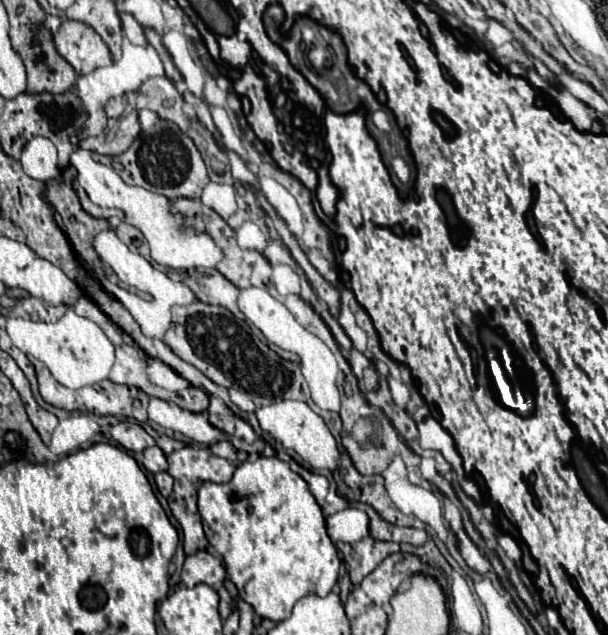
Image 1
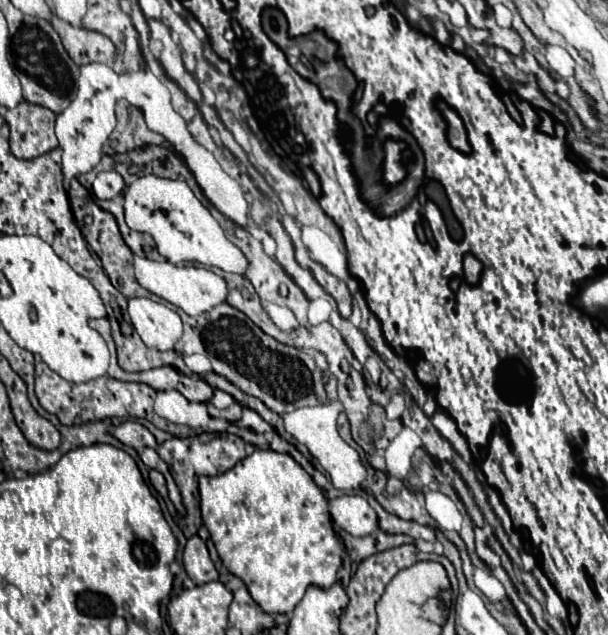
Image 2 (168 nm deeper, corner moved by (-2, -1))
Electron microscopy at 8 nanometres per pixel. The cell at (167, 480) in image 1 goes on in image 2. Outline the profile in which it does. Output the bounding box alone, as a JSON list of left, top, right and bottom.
[150,469,168,499]

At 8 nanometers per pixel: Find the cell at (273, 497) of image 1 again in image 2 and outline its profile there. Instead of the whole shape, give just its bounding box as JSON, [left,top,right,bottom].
[198,449,342,615]

